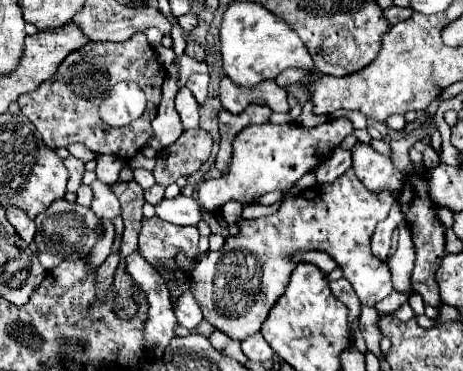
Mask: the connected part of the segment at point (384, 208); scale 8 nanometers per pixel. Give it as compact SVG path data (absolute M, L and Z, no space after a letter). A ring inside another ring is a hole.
M349 169L329 185L313 185L297 197L281 201L275 215L239 221L241 233L237 237L227 237L219 251L199 255L193 269L191 291L203 317L235 341L259 333L269 309L275 305L277 297L285 293L285 285L295 267L285 255L295 249L329 253L343 269L343 277L357 291L359 301L373 307L393 291L393 285L387 263L371 253L369 239L375 225L389 215L393 203L391 191L369 191L357 179L355 171Z

